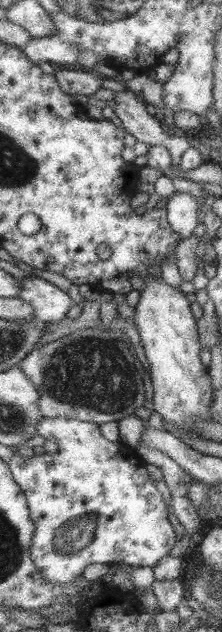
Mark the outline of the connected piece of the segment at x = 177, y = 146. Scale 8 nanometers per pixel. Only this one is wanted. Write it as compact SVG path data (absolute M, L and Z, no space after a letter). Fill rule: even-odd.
M131 90L114 92L114 103L115 116L128 133L149 147L169 148L172 167L180 168L181 155L189 151L192 143L188 132L181 136L170 136L169 133L165 133L164 123L149 115L145 102Z

